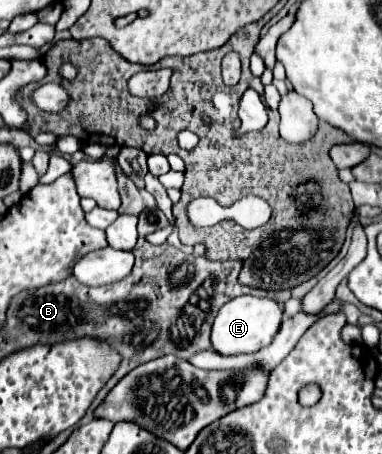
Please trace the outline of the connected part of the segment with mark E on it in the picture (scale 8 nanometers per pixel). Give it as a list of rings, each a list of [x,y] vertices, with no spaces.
[[[240,295],[228,301],[212,327],[212,349],[222,355],[238,355],[238,353],[256,353],[262,347],[270,345],[276,337],[280,323],[282,323],[284,309],[280,303],[268,297],[254,297],[254,295]]]

